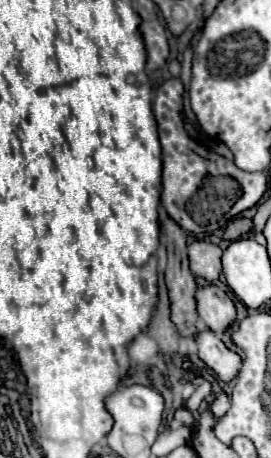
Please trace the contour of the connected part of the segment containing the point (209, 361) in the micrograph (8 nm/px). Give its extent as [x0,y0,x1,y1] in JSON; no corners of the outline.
[194,329,240,381]

